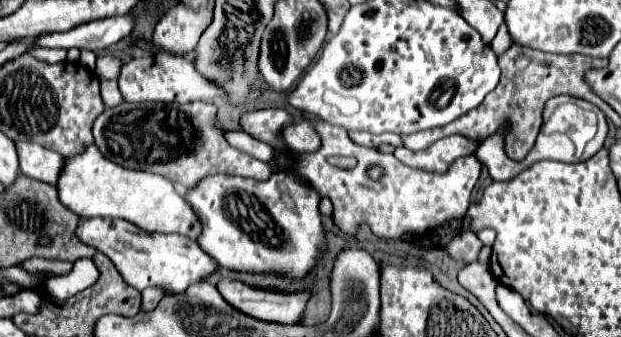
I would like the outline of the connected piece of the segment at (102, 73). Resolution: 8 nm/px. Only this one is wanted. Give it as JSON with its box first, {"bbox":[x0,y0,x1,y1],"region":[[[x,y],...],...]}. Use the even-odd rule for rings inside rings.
{"bbox":[95,56,121,80],"region":[[[99,56],[97,58],[97,70],[95,70],[95,74],[101,80],[105,80],[105,78],[117,78],[119,70],[121,70],[121,62],[117,58],[111,58],[111,56]]]}

